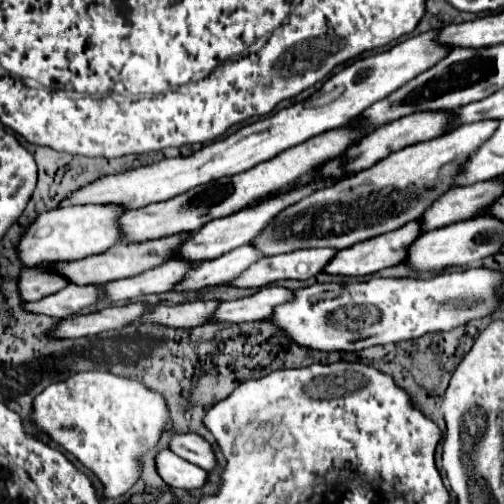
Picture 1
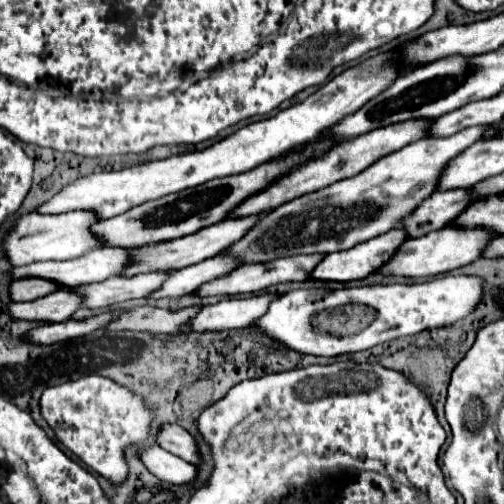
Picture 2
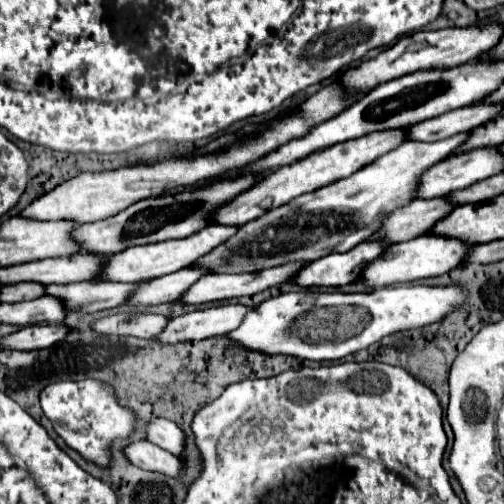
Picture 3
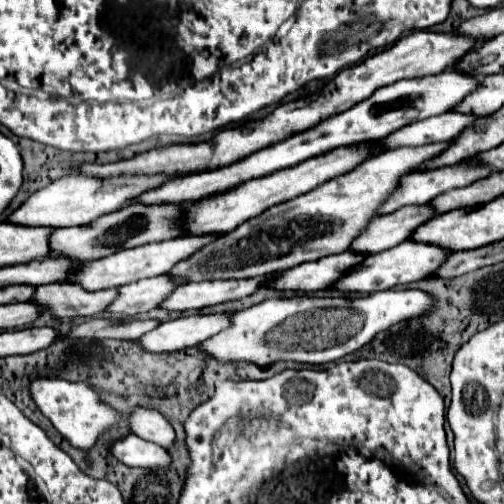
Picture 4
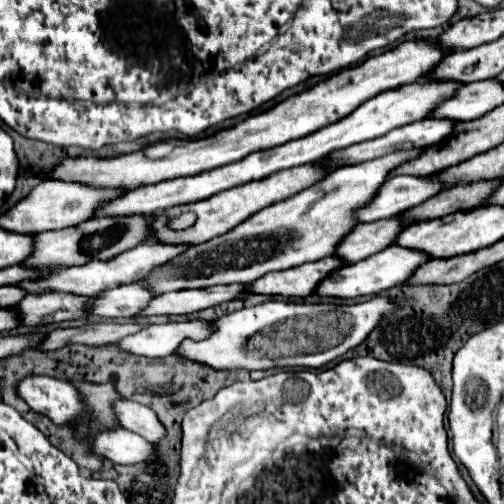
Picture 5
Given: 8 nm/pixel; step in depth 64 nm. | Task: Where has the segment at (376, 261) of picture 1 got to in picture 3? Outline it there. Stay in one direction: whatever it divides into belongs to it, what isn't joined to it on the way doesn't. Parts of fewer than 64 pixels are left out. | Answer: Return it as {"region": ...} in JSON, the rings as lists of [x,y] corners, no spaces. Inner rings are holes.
{"region":[[[364,242],[352,248],[352,252],[324,256],[314,262],[306,262],[304,270],[296,274],[294,284],[302,288],[328,288],[328,286],[344,286],[354,282],[360,276],[360,270],[376,260],[386,250],[384,242]]]}

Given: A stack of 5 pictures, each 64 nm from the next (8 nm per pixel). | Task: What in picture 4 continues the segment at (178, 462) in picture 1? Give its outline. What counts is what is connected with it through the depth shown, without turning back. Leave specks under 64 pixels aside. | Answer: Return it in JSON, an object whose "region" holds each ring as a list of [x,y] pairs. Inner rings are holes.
{"region":[[[128,434],[114,444],[110,444],[110,454],[120,460],[126,466],[142,466],[142,468],[154,468],[154,466],[166,466],[170,460],[168,452],[148,440],[138,438],[136,434]]]}

